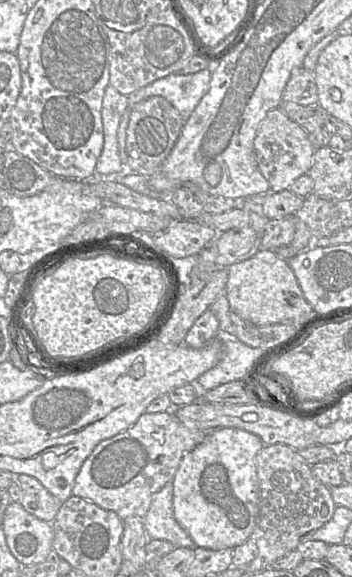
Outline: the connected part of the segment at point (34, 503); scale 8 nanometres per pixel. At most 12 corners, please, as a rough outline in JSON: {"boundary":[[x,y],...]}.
{"boundary":[[16,476],[23,508],[52,523],[63,502],[36,478]]}

